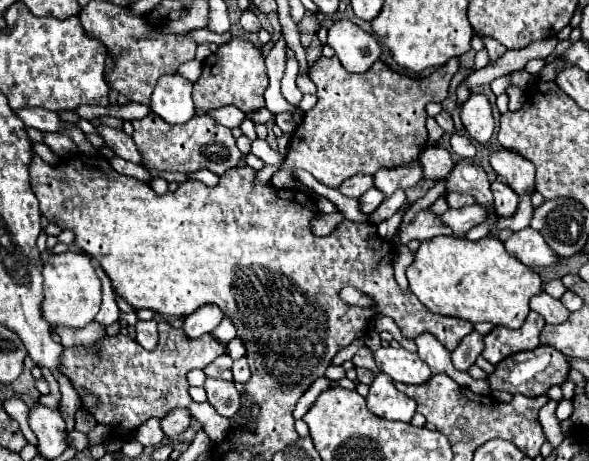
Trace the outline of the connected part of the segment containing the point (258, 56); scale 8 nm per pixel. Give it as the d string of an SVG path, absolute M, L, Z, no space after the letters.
M234 37L226 45L220 45L216 53L212 53L204 61L202 77L194 83L194 103L198 109L220 109L226 105L234 105L244 113L256 111L264 107L264 91L268 87L268 75L264 57L258 47L254 47L250 41Z

